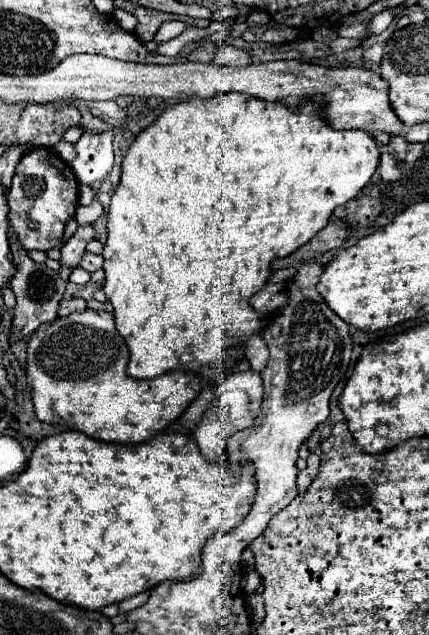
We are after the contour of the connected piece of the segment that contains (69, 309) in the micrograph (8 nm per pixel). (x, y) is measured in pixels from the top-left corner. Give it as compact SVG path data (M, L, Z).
M72 297L72 299L62 299L60 301L60 307L58 307L58 315L60 317L64 317L64 315L68 315L68 313L74 313L74 311L84 311L86 309L86 301L84 299L76 299L76 297Z

